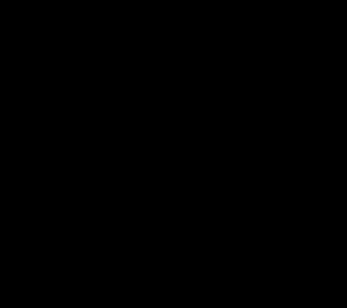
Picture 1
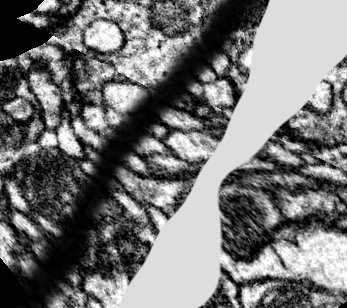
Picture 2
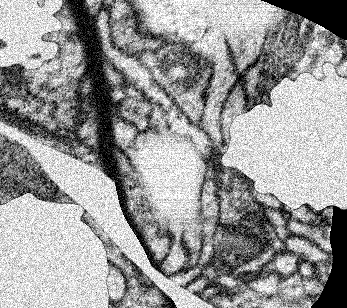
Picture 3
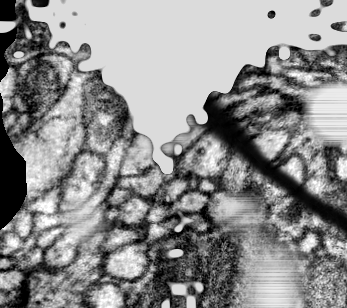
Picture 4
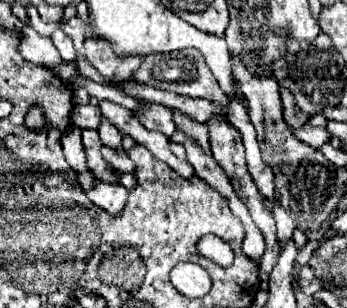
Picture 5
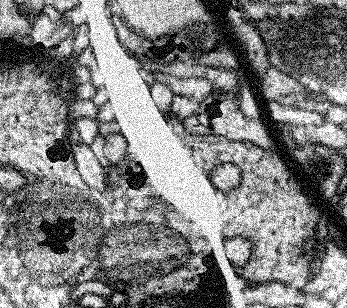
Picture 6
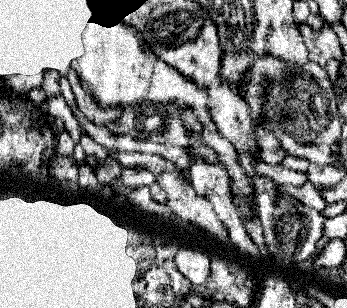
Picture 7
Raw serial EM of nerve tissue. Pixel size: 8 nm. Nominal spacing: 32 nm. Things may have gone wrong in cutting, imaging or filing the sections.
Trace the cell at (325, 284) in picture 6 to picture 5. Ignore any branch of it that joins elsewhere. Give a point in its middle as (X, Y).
(281, 307)

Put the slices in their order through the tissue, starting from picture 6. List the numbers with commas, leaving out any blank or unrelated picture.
6, 7, 3, 5, 2, 4

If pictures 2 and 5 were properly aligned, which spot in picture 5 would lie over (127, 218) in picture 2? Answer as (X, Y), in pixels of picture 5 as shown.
(246, 79)

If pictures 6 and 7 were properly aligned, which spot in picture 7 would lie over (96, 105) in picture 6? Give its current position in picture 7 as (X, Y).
(76, 165)

